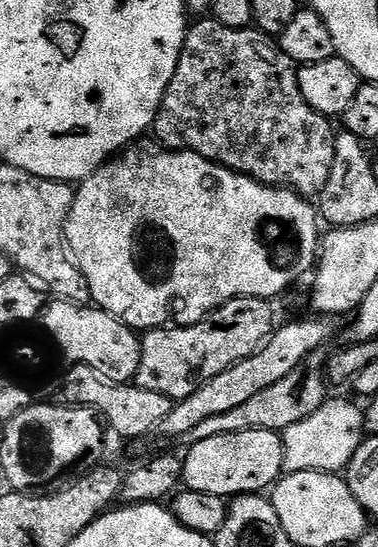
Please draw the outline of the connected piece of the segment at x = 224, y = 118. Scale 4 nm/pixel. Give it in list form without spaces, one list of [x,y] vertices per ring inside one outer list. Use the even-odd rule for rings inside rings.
[[[208,20],[199,22],[190,27],[183,41],[181,56],[177,60],[177,72],[173,72],[173,80],[169,80],[169,88],[159,105],[159,111],[155,117],[153,138],[158,145],[168,150],[192,150],[207,158],[208,162],[218,162],[221,166],[228,166],[238,174],[248,174],[258,182],[264,182],[266,186],[278,186],[295,191],[304,196],[317,196],[325,188],[325,180],[329,180],[329,172],[333,168],[333,156],[335,155],[336,131],[331,130],[332,123],[323,115],[317,113],[311,105],[301,96],[299,76],[291,59],[283,55],[282,50],[268,35],[258,28],[238,30],[237,28],[225,28],[219,22]]]

